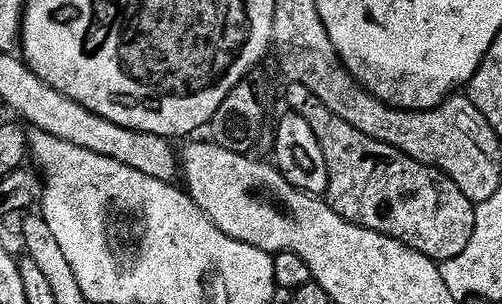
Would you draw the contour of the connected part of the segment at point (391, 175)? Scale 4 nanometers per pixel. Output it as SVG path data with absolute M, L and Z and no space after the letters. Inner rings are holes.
M288 82L286 86L287 103L291 106L288 108L309 121L313 134L317 136L317 145L321 145L321 153L325 153L325 165L329 169L325 201L342 219L401 241L406 247L412 247L417 253L436 261L457 257L457 253L469 245L469 237L473 237L476 204L471 203L469 197L461 193L461 189L457 189L448 175L421 161L413 161L413 157L393 149L393 145L385 145L385 141L365 137L361 129L353 129L349 121L337 117L333 109L317 101L317 97L313 97L305 85Z

